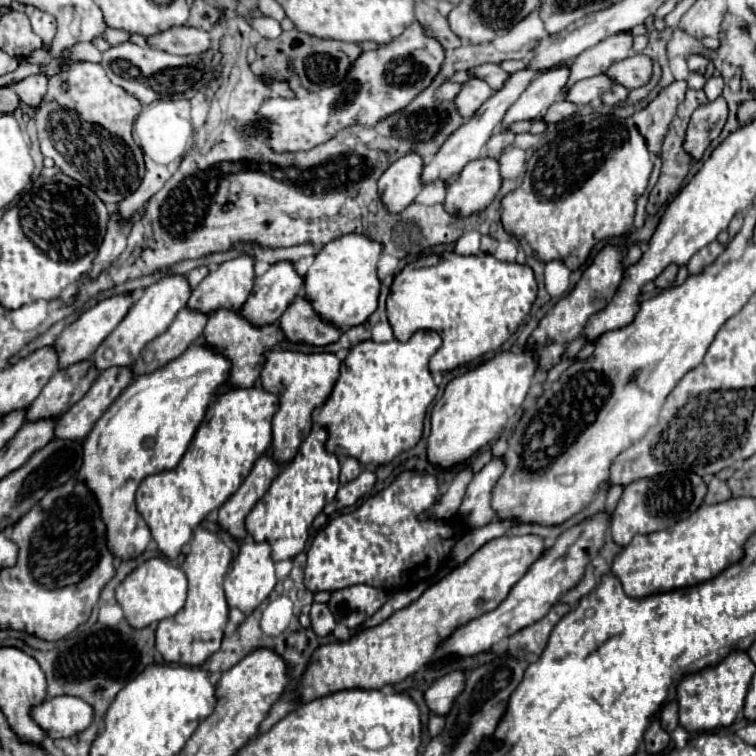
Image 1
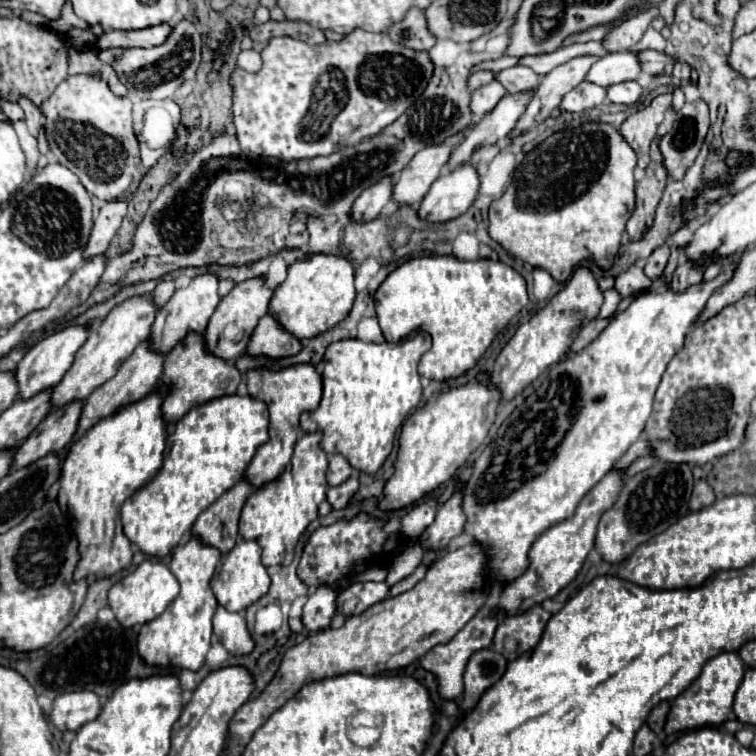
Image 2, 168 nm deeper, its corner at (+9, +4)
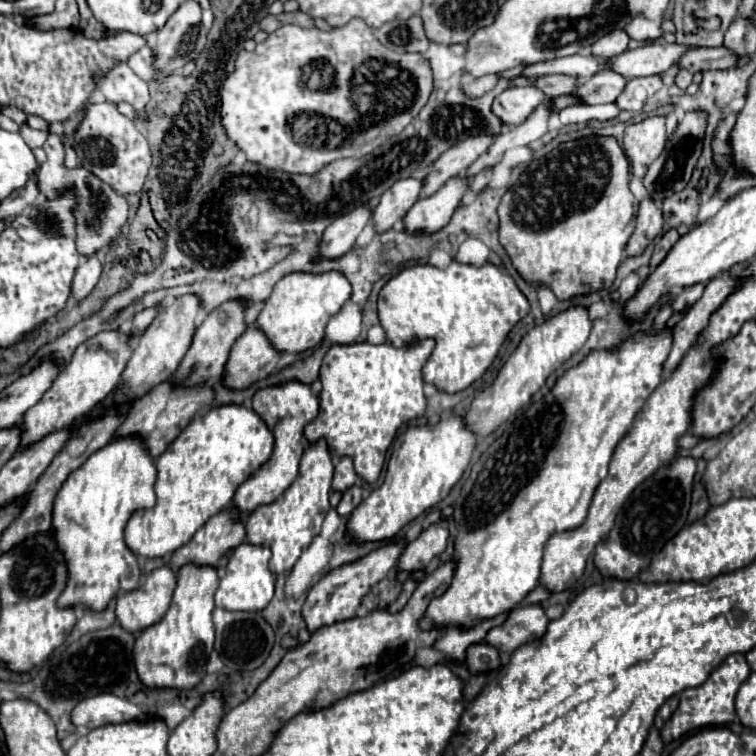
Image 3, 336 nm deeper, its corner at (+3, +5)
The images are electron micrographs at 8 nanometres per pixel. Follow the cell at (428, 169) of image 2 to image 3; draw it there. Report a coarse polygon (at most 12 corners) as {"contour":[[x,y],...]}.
{"contour":[[400,179],[374,207],[378,233],[410,211],[424,179]]}

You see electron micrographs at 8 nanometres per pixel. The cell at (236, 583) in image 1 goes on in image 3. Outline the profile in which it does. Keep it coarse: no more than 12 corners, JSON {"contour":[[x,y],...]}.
{"contour":[[238,545],[216,607],[262,611],[274,597],[268,547]]}

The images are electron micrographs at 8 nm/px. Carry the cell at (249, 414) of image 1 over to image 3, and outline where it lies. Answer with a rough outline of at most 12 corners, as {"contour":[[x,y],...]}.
{"contour":[[244,405],[212,407],[158,457],[156,505],[124,529],[142,557],[186,545],[268,461]]}

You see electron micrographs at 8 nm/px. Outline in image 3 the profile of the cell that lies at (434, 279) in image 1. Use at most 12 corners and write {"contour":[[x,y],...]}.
{"contour":[[412,265],[378,295],[394,347],[432,337],[424,381],[484,375],[530,311],[498,265]]}

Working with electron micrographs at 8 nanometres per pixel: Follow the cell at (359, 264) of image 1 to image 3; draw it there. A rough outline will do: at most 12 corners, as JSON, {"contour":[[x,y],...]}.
{"contour":[[340,271],[288,273],[256,321],[302,353],[350,295]]}

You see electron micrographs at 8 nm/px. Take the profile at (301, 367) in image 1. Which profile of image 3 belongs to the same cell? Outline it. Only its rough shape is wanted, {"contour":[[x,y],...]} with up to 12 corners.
{"contour":[[302,381],[258,389],[254,411],[274,433],[270,459],[238,487],[244,515],[296,479],[304,425],[320,399]]}

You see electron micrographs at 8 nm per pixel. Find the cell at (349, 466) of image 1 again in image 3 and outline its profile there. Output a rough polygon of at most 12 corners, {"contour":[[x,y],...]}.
{"contour":[[350,457],[334,469],[334,491],[346,491],[358,481]]}

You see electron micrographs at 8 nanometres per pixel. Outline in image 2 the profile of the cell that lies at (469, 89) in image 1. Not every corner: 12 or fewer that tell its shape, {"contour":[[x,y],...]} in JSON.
{"contour":[[498,80],[474,90],[472,112],[478,118],[508,94]]}

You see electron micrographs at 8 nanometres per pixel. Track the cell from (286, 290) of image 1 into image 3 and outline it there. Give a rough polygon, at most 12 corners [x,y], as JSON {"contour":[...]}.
{"contour":[[230,299],[196,329],[170,381],[216,385],[246,325]]}

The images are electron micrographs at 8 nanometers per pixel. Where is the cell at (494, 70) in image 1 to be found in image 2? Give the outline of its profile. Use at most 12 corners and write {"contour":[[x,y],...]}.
{"contour":[[512,66],[496,74],[510,94],[534,92],[540,84],[526,66]]}

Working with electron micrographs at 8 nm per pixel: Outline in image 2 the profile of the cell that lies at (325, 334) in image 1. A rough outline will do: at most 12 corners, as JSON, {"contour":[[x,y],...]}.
{"contour":[[272,314],[254,328],[248,356],[284,358],[302,350]]}

